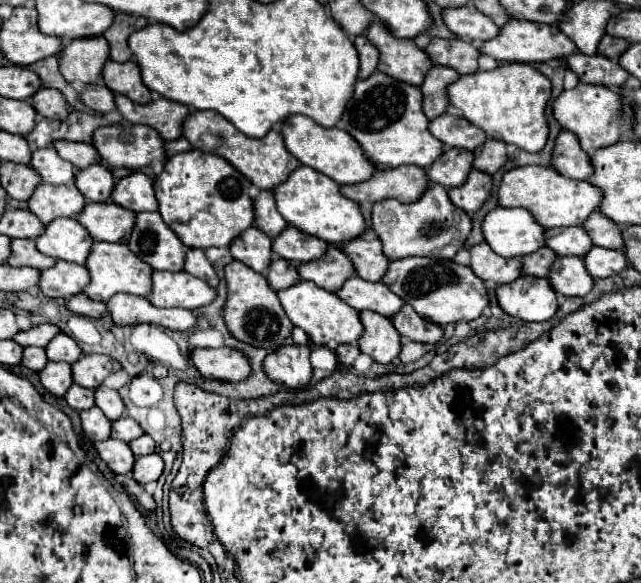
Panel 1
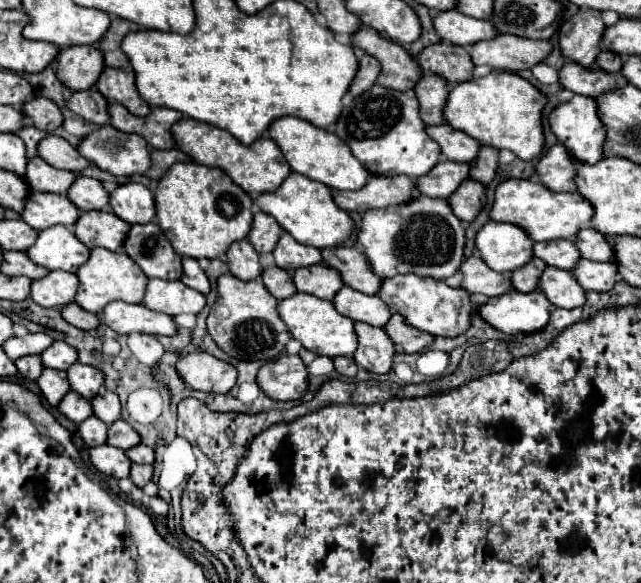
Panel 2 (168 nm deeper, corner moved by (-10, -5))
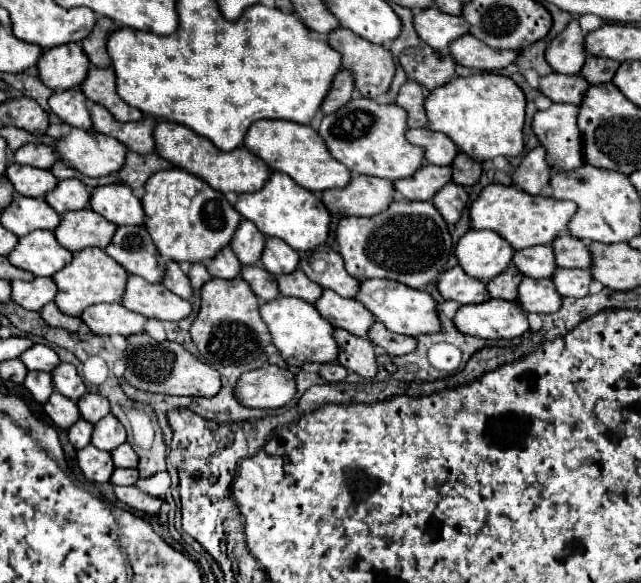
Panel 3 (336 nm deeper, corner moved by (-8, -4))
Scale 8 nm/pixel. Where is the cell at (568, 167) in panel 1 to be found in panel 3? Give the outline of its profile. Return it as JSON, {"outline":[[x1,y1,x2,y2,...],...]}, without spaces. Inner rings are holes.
{"outline":[[536,146,524,156,522,164,516,168,512,178,514,178,514,186,536,196,542,194,544,188,548,188,548,178,552,178,552,174,554,170,548,168,548,162,544,158,544,148]]}

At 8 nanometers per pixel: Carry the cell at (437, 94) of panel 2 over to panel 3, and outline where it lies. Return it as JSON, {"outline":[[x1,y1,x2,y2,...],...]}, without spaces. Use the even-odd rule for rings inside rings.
{"outline":[[408,80,400,88,396,104,408,112,408,128,422,128,428,124,428,118,424,114,424,98,426,98,426,90,418,82]]}

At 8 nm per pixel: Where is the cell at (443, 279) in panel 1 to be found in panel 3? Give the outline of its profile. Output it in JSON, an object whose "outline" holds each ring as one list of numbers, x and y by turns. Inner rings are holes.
{"outline":[[364,280,360,284,360,292,356,296,368,310,394,334,420,336,420,334,436,334,442,330,440,316,436,310,436,300,426,290,416,290,392,280]]}

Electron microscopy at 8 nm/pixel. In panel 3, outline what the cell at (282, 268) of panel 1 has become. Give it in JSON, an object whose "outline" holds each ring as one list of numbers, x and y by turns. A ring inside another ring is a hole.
{"outline":[[254,264,254,266,244,266,240,276,252,286,254,294,268,302,268,300,274,300,280,296,278,292,278,286,276,286,276,276,274,274,268,274,260,264]]}

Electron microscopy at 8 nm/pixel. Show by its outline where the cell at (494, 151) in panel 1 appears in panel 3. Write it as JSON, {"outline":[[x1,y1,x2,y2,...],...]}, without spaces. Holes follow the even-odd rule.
{"outline":[[458,154,452,162,454,174,452,180,462,186,474,186,478,178,482,176,482,164,478,164,474,158,468,158,466,154]]}

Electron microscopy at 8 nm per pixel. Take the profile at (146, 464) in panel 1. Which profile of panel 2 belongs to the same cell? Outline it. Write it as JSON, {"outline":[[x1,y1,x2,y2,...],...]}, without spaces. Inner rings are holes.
{"outline":[[132,465,130,479,134,481,134,485,144,487,152,479,152,465]]}

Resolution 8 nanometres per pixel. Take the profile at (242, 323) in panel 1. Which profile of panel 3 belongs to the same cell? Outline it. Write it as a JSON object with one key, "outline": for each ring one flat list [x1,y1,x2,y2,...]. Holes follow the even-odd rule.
{"outline":[[240,276,234,280,212,278,202,286,202,306,190,328,190,334,204,362,230,366,260,358,260,354,266,354,266,346,272,344,272,336,266,328,268,326,264,326,264,320,260,318,256,294,252,294,252,288,242,282]]}

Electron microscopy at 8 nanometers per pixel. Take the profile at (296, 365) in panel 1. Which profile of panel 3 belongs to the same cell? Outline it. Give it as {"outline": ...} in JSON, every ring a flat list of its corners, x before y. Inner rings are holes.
{"outline":[[276,364,244,372,236,384,236,398,248,408,282,408,294,400,294,394,294,374]]}

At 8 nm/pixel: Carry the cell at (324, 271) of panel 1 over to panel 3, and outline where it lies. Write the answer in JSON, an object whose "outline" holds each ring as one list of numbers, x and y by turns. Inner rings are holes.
{"outline":[[296,270,292,274,282,274,278,278,278,286,280,286,280,294,282,296,294,296,294,298,302,298,310,304,314,304,320,294,324,292,320,286,316,286,316,282,312,282,302,270]]}

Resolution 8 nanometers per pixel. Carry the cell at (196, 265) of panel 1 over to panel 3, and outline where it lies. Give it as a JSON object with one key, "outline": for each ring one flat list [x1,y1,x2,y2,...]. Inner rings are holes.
{"outline":[[168,262,166,266,166,276,164,276,164,282,162,282,170,292,178,294,180,298,186,298,190,300,192,298,192,284,190,284,190,278,182,272,182,268,178,266,178,262]]}

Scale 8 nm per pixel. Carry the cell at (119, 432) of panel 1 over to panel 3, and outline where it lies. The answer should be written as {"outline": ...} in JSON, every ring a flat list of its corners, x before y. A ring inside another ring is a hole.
{"outline":[[104,416,100,422,94,424,94,434,92,434,92,444,100,450,114,450,116,446,122,446,126,442,126,430,124,426,112,416]]}

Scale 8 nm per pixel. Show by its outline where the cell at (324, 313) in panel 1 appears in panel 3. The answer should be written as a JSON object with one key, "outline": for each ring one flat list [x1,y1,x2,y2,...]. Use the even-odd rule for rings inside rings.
{"outline":[[280,296,260,306,260,316,268,324,272,342,276,344,276,348,282,352,282,358,290,366,302,366,302,362,306,360,324,364,324,362,334,362,338,358,334,326,326,318,322,318,322,314,314,308,316,308,314,304,288,296]]}

